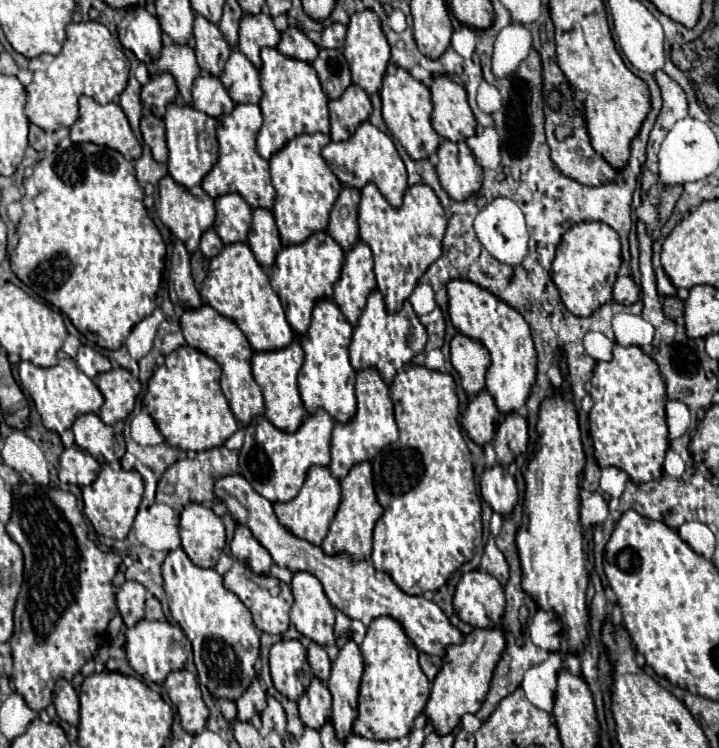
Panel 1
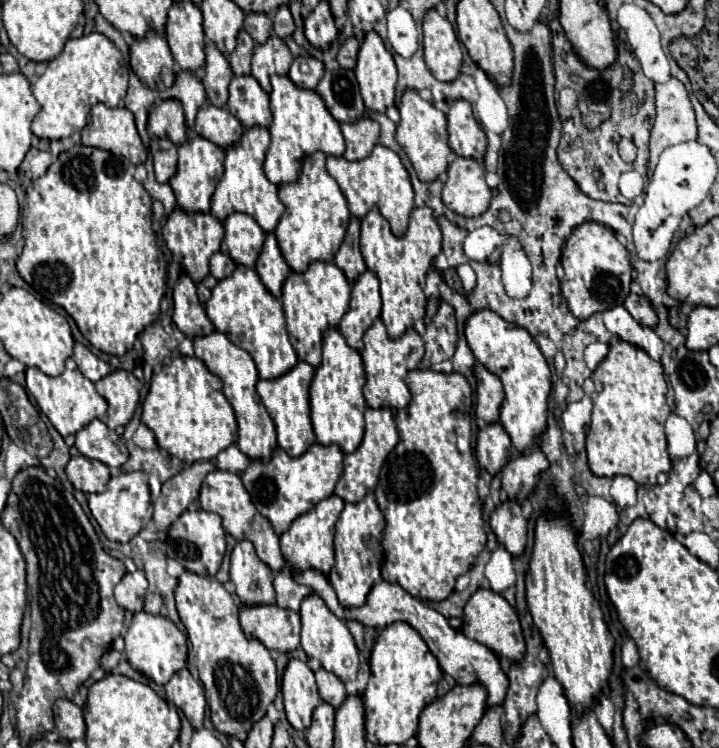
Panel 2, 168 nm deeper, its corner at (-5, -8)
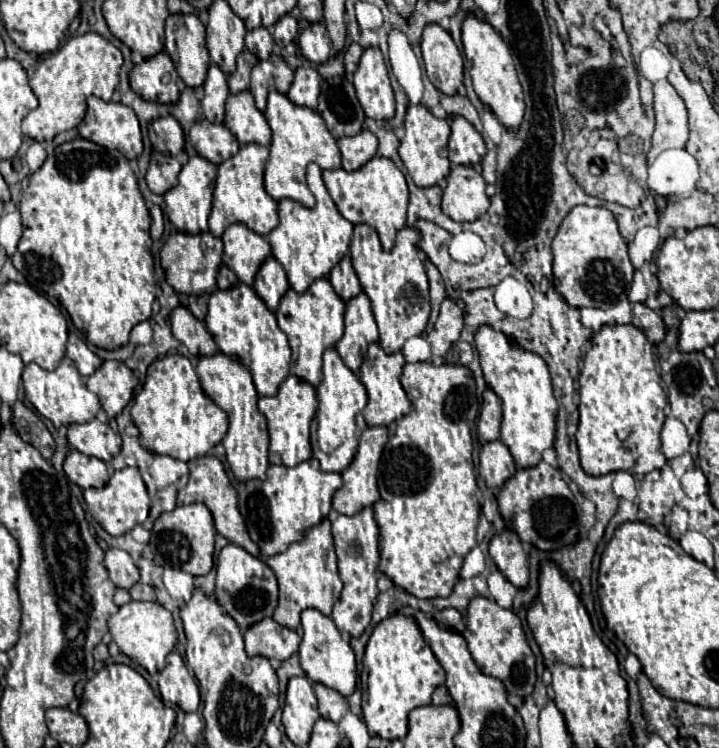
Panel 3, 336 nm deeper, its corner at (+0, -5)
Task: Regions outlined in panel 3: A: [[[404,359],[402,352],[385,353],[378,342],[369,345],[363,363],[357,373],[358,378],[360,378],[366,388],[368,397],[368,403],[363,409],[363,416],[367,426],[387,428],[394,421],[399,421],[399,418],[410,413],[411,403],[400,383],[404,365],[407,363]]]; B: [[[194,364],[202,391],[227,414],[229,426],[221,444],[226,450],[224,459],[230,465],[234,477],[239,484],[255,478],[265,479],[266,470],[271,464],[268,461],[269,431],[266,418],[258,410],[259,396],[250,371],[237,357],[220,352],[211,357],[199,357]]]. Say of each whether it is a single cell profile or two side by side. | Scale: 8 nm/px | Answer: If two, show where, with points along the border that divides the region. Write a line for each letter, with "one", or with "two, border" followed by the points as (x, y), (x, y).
A: one
B: one

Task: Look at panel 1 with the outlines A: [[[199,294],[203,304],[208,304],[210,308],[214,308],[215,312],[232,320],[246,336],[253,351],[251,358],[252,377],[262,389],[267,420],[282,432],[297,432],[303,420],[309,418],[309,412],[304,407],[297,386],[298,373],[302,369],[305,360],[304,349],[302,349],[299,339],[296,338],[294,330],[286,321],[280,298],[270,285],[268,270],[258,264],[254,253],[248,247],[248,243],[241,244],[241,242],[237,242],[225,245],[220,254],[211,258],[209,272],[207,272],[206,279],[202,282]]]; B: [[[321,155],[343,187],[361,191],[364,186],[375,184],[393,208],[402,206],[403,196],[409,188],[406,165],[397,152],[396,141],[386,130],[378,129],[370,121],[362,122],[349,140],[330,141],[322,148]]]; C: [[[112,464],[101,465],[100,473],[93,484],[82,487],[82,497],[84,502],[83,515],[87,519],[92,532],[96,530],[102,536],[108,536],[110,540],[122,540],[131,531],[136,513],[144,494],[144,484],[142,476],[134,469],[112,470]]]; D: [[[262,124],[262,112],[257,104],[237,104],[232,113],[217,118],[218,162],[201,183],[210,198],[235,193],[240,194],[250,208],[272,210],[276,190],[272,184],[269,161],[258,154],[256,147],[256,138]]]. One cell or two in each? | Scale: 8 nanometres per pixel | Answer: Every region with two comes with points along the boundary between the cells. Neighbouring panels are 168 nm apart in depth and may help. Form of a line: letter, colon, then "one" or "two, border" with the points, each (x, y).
A: two, border (295, 338), (284, 347), (253, 353)
B: one
C: one
D: one

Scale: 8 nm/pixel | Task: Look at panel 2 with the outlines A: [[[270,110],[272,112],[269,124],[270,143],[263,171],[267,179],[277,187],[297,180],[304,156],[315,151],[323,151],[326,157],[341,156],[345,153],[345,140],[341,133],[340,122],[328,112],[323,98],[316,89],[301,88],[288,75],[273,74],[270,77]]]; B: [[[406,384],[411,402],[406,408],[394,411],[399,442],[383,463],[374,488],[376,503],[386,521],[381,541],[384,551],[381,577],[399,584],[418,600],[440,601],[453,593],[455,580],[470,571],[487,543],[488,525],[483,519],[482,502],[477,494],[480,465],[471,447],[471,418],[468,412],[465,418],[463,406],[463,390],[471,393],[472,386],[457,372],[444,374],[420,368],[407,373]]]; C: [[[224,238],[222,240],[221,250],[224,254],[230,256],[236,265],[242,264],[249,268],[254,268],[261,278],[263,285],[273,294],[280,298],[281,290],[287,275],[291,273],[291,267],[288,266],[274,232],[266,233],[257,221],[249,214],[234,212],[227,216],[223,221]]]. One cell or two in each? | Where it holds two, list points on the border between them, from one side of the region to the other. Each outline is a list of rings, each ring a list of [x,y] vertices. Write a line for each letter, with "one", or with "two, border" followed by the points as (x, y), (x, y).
A: one
B: one
C: two, border (265, 232), (260, 250), (254, 267)

